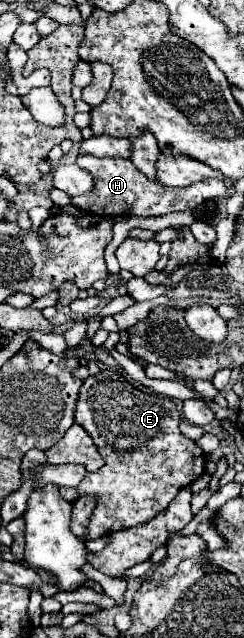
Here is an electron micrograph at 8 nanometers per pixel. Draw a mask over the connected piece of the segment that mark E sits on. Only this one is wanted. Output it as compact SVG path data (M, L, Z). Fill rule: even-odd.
M112 367L82 383L76 423L86 429L106 461L102 469L88 473L76 487L80 495L98 495L98 507L88 527L90 535L84 541L148 523L172 503L182 487L204 473L204 453L180 433L180 413L174 401L142 393Z

